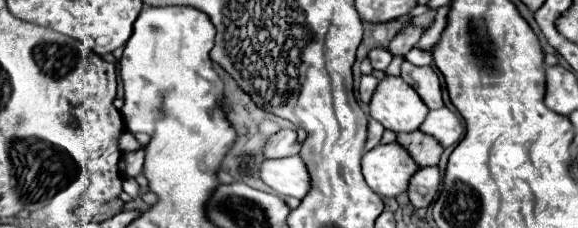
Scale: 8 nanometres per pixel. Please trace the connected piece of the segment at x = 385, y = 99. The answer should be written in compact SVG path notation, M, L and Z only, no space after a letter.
M385 76L369 102L369 114L397 134L417 130L427 110L419 94L401 76Z

